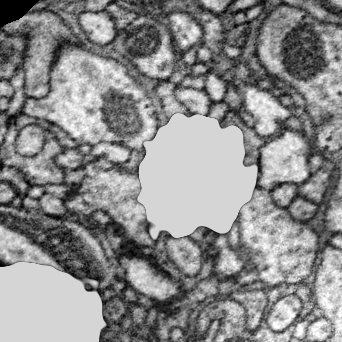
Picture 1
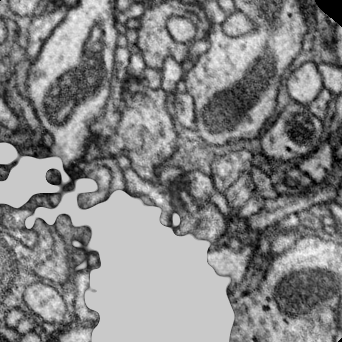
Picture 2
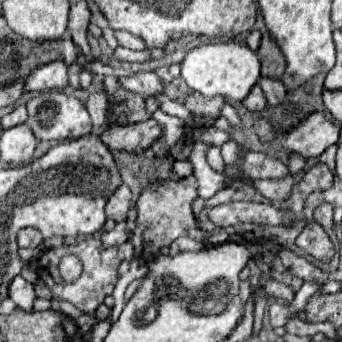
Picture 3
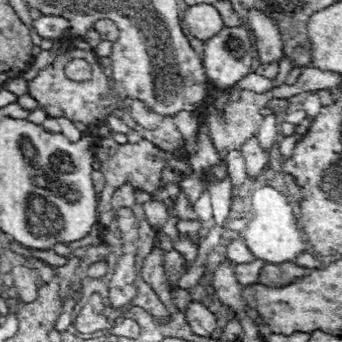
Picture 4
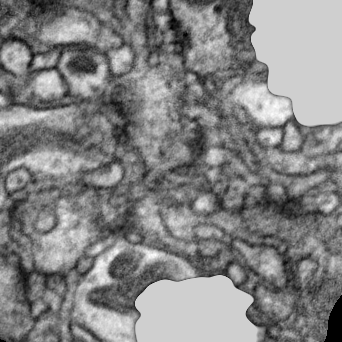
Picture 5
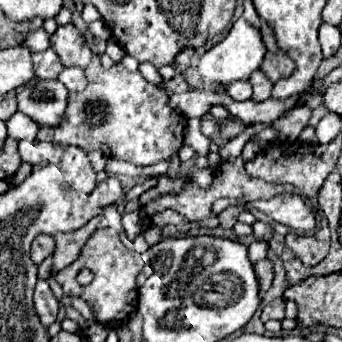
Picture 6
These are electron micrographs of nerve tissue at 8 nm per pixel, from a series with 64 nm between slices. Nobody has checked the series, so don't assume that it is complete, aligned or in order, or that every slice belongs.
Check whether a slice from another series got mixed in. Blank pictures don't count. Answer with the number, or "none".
none

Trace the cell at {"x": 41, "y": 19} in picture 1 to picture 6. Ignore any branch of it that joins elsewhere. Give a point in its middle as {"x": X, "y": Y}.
{"x": 43, "y": 247}

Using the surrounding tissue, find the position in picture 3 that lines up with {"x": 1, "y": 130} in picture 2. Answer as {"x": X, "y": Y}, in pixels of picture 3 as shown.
{"x": 268, "y": 317}

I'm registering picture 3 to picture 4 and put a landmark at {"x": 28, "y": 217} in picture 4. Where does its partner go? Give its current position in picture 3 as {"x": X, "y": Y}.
{"x": 220, "y": 313}

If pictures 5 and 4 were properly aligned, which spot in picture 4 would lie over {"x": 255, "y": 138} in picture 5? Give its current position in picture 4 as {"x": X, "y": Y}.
{"x": 233, "y": 237}

